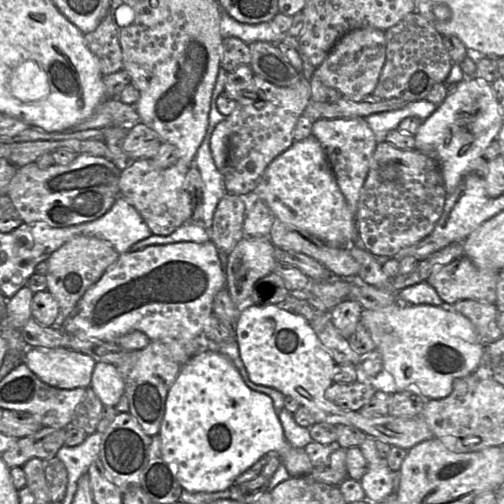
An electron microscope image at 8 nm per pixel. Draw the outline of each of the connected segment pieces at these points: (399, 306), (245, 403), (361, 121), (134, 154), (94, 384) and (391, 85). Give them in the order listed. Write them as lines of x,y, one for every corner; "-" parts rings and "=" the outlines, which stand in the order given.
396,296
396,303
379,310
363,309
360,322
367,328
383,359
383,369
394,379
398,391
412,391
425,400
447,397
456,379
473,373
480,364
484,347
478,340
475,326
456,311
432,305
410,305
=
211,350
195,354
182,367
168,391
158,434
163,459
174,469
182,489
188,492
225,490
234,484
237,476
268,452
277,453
290,477
308,475
314,469
304,448
293,447
286,440
272,399
250,389
232,361
=
363,117
319,119
312,123
311,131
326,154
337,185
349,209
356,215
360,193
377,145
373,131
=
138,121
128,130
122,148
131,160
152,159
162,143
163,140
154,130
=
96,362
90,386
103,405
115,406
124,394
124,382
117,368
108,362
=
417,11
406,15
385,31
386,60
372,94
385,100
415,102
426,98
431,88
445,82
453,62
442,35

